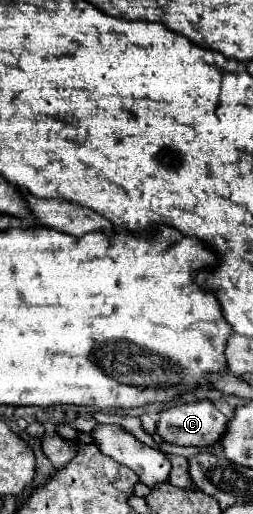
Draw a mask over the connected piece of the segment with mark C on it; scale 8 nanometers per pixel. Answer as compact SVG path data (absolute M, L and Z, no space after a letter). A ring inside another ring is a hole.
M192 401L192 403L182 403L174 405L170 409L164 409L160 413L160 419L156 423L156 433L172 445L216 445L220 441L220 435L226 431L228 417L224 417L210 401Z

